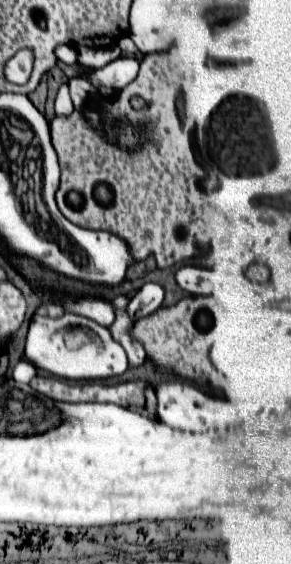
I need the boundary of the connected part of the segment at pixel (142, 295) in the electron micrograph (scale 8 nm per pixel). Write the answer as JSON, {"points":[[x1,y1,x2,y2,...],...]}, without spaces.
{"points":[[148,282,134,295,134,299,128,303,126,311,132,321,138,321,138,319,154,313,163,304,164,298,165,290,162,285]]}

